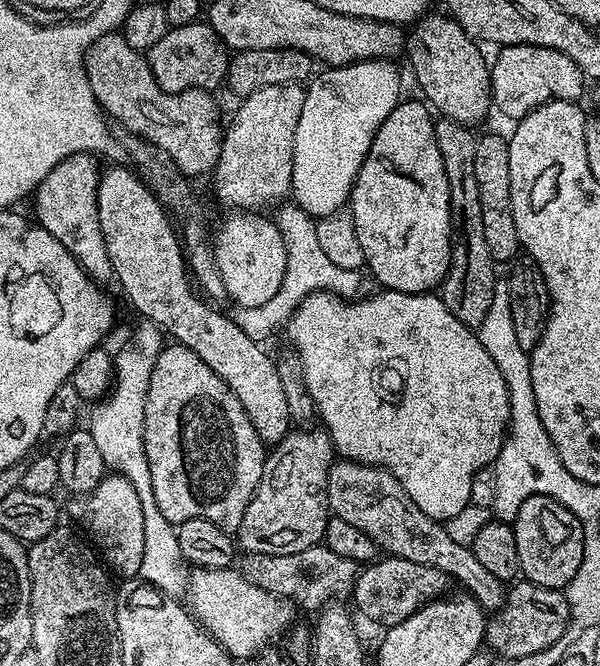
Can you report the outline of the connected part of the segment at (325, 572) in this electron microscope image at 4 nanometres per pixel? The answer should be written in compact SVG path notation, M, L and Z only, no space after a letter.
M323 546L298 550L298 554L285 556L254 554L253 556L245 555L243 559L239 561L238 568L245 578L262 586L273 596L282 596L299 607L301 604L304 608L319 610L344 598L340 596L351 597L352 590L356 586L357 561L338 558L334 550Z

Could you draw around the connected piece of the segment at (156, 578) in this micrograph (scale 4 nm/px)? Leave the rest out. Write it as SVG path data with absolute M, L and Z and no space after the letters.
M140 322L136 328L136 337L124 344L114 356L114 383L107 396L95 405L92 417L86 421L90 438L94 438L105 465L113 473L122 475L134 490L138 490L138 502L142 502L142 518L146 543L142 549L142 566L139 579L155 588L160 588L167 596L179 597L186 588L186 576L181 572L182 557L176 528L158 510L154 502L154 486L150 486L150 464L146 462L144 450L144 407L146 394L150 386L150 374L158 354L166 346L164 329L151 322Z

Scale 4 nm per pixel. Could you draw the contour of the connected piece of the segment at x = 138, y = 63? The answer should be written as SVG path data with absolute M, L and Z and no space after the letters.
M119 31L98 38L98 42L90 46L84 65L86 78L90 78L90 88L94 90L94 98L109 117L112 115L125 128L125 133L140 136L158 150L162 150L162 154L166 154L170 162L174 162L176 169L189 178L200 176L203 172L211 173L215 169L220 157L222 124L220 128L220 108L216 105L216 100L212 97L215 95L211 91L187 88L185 92L167 92L154 78L147 55L136 52L134 46L130 46L130 42L126 42L126 38Z

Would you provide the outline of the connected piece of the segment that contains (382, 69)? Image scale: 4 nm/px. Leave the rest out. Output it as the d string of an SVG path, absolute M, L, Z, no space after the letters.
M362 60L340 68L329 67L307 85L302 118L298 118L294 138L291 195L309 216L329 216L349 203L362 162L382 122L401 103L396 66L387 60Z

